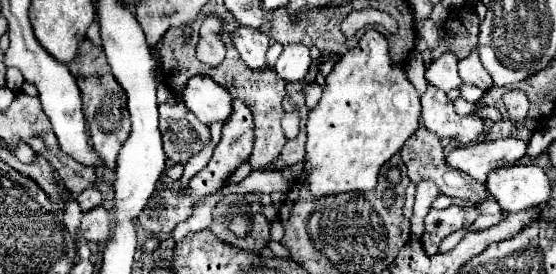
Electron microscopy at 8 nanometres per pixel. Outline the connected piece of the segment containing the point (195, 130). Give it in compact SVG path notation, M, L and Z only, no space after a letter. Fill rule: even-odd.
M170 97L166 103L158 105L160 111L160 131L164 141L164 151L174 163L186 163L192 155L200 153L210 141L208 125L202 125L186 109L182 99Z

